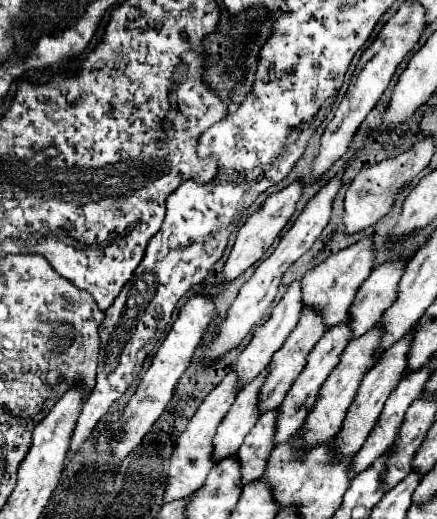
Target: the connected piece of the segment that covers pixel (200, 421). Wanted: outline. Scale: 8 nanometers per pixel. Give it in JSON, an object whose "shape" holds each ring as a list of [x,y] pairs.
{"shape":[[[228,373],[210,393],[208,397],[202,401],[202,405],[198,407],[198,411],[194,413],[194,417],[188,421],[186,429],[182,431],[182,435],[176,439],[174,451],[170,455],[170,467],[166,471],[166,491],[164,491],[164,503],[168,501],[176,501],[176,499],[184,499],[186,495],[194,493],[198,487],[202,487],[206,475],[210,473],[210,467],[214,467],[212,459],[210,459],[210,451],[212,451],[212,437],[214,431],[218,429],[218,421],[224,419],[226,411],[230,409],[230,405],[234,403],[236,397],[236,375]]]}

